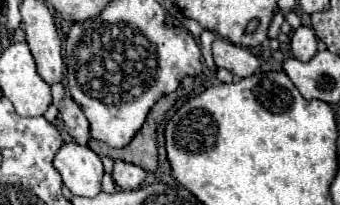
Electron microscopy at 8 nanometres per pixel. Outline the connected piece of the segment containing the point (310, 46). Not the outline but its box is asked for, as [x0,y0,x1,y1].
[290,27,316,61]

